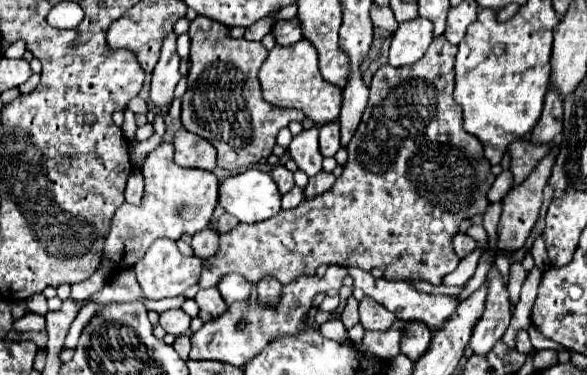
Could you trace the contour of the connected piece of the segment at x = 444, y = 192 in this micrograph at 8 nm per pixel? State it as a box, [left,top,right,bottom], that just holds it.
[199,36,493,288]

